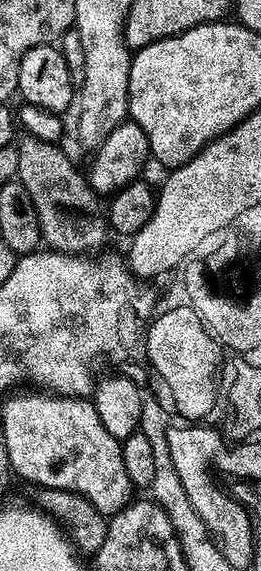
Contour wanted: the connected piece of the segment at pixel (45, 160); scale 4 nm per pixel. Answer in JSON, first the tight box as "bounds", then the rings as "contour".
{"bounds":[16,135,108,254],"contour":[[[28,135],[21,139],[16,144],[19,150],[16,179],[26,187],[28,194],[32,194],[32,206],[36,206],[36,214],[40,218],[43,241],[56,252],[94,254],[90,252],[100,251],[106,244],[108,221],[103,201],[90,185],[83,169],[81,172],[61,152],[58,144],[49,144]]]}

